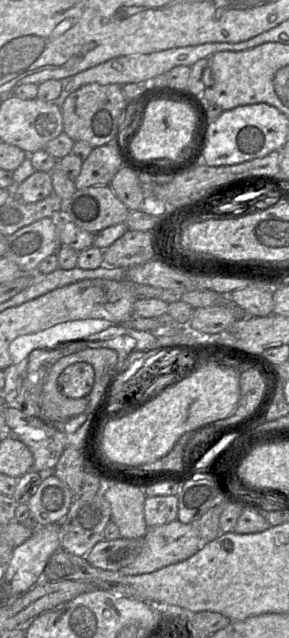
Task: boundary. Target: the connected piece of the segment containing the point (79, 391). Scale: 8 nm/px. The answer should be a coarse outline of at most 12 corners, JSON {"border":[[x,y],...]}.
{"border":[[91,364],[66,367],[57,380],[61,394],[78,399],[95,383]]}

